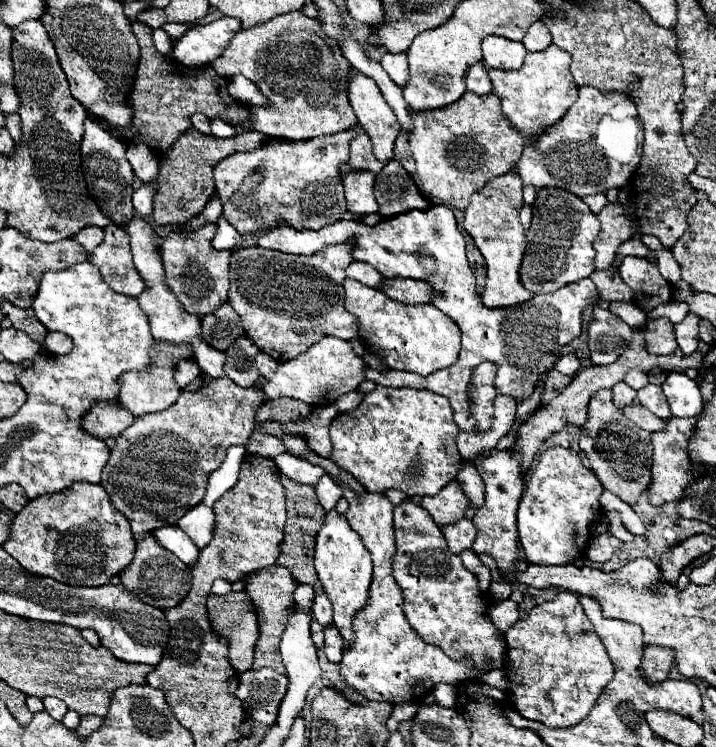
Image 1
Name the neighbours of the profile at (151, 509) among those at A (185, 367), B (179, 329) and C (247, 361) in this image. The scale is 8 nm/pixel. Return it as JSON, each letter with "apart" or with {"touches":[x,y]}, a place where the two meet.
{"A":{"touches":[192,380]},"B":{"touches":[213,375]},"C":{"touches":[237,383]}}

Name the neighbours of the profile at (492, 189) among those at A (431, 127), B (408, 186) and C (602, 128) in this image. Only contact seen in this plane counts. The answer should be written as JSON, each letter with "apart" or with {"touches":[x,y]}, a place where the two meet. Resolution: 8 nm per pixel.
{"A":{"touches":[484,185]},"B":"apart","C":{"touches":[520,177]}}

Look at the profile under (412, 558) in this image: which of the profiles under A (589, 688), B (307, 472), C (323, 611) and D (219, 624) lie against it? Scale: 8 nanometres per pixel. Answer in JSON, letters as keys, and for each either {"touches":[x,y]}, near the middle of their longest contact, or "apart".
{"A":{"touches":[506,650]},"B":"apart","C":"apart","D":"apart"}

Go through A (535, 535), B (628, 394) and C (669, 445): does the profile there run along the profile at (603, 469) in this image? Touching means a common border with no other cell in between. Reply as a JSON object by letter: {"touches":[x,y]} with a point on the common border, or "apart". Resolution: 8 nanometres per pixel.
{"A":{"touches":[597,478]},"B":{"touches":[612,400]},"C":{"touches":[651,477]}}

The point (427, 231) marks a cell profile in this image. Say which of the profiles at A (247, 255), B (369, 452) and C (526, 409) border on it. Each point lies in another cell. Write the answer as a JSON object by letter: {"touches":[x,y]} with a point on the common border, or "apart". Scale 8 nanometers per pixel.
{"A":{"touches":[310,254]},"B":{"touches":[430,391]},"C":{"touches":[531,393]}}

